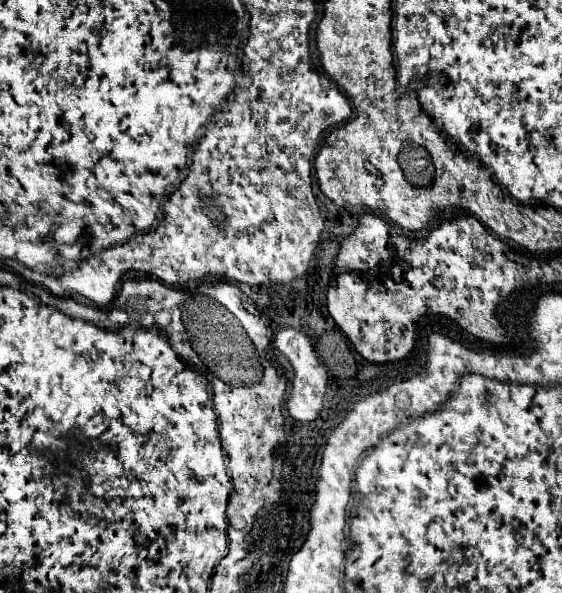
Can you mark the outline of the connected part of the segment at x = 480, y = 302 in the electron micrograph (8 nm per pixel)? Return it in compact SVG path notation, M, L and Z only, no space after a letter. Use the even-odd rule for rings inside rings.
M459 214L456 216L455 221L445 221L445 223L441 223L437 229L431 231L431 235L429 235L427 239L419 239L417 243L405 239L403 235L393 233L390 223L381 217L375 217L375 215L361 215L355 233L353 233L349 239L343 241L343 245L341 245L341 249L339 249L339 255L337 255L337 259L335 259L335 269L333 269L333 271L335 271L335 279L337 279L337 275L343 275L343 277L359 277L359 279L363 279L363 281L369 281L369 285L331 285L331 287L329 287L329 293L327 293L327 301L329 301L327 309L329 309L331 317L335 319L337 327L349 337L349 341L353 343L353 347L357 349L357 353L359 353L363 359L371 361L371 363L391 363L391 361L401 361L401 359L405 359L405 357L413 351L413 347L415 347L415 323L417 323L423 315L443 315L443 317L449 317L449 319L451 319L453 323L457 323L463 331L467 331L469 335L473 335L473 337L477 337L477 339L481 339L481 341L487 341L487 343L491 343L491 345L507 345L507 343L511 343L511 339L509 339L509 335L505 333L505 329L501 327L501 323L499 323L499 319L497 319L495 313L497 313L499 305L503 305L503 301L505 301L515 289L521 289L521 287L527 285L525 269L521 269L513 259L509 259L509 257L505 255L505 243L499 241L497 237L493 237L481 223L470 214ZM493 273L497 273L497 277L501 277L501 281L497 281L497 285L485 285L485 279L491 277Z

